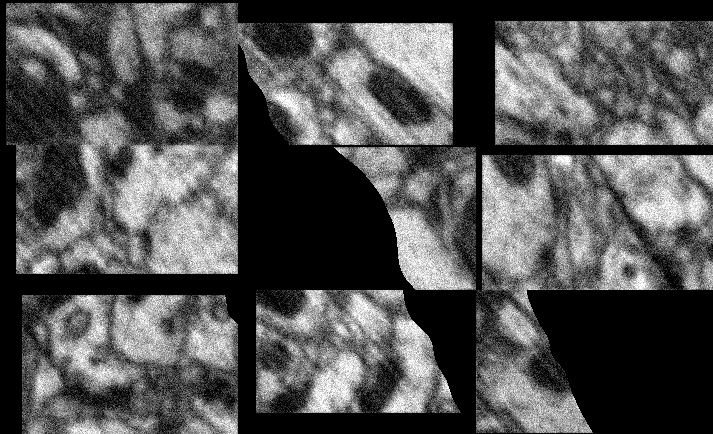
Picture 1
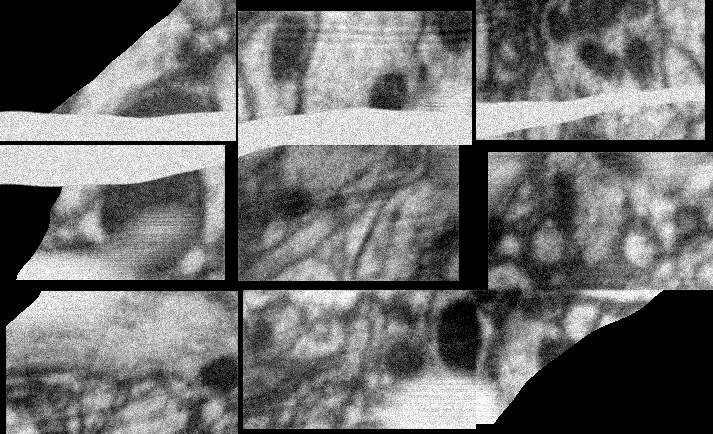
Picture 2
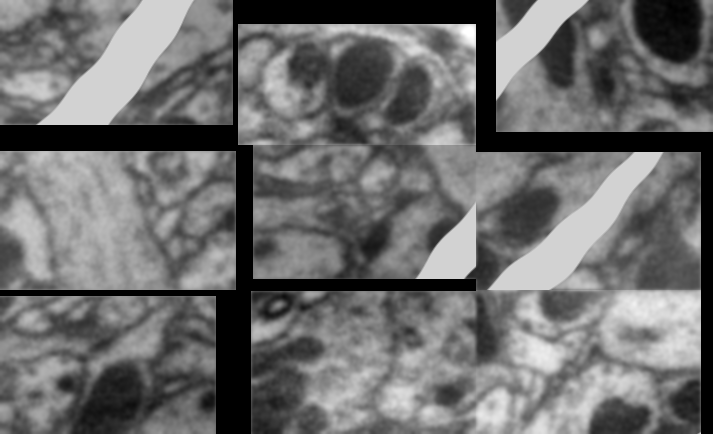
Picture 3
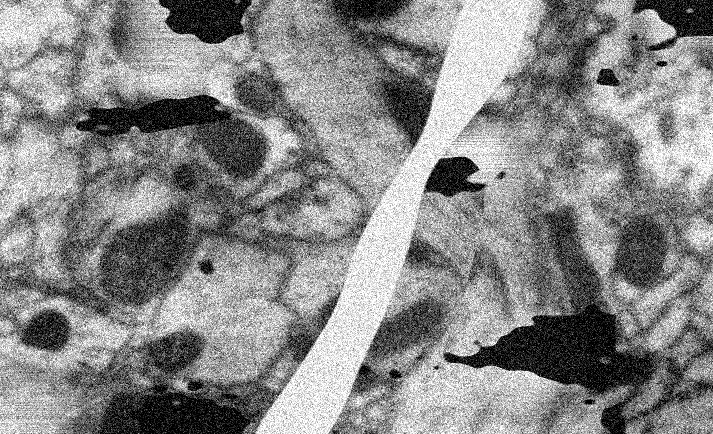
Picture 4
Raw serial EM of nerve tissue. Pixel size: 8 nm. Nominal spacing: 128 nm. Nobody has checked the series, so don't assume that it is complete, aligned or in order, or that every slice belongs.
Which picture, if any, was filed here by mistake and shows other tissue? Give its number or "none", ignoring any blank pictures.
none

